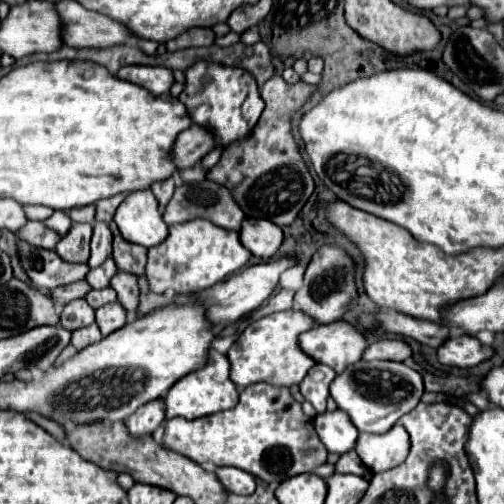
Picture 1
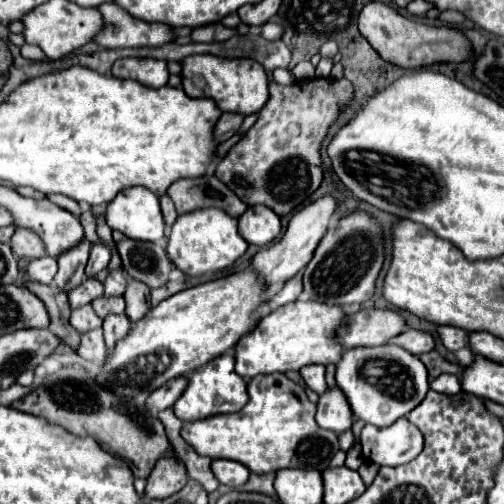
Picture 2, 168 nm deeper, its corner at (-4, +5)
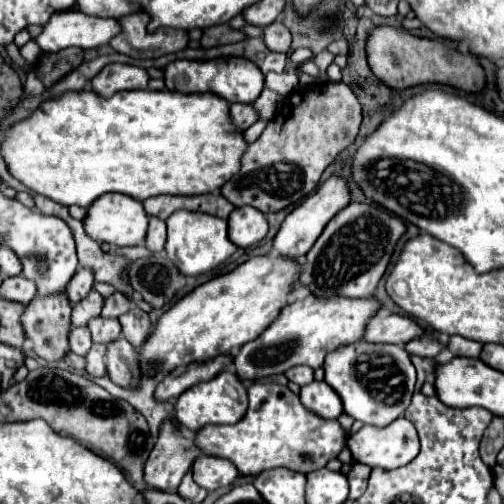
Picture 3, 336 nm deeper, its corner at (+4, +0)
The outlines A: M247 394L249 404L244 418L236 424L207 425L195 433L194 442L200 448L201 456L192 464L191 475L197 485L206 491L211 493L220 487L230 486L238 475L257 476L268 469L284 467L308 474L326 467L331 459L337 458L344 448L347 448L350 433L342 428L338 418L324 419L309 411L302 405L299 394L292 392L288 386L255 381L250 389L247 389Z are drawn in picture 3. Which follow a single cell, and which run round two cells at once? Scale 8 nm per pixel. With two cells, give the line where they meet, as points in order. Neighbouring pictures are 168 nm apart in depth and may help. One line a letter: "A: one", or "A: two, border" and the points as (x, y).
A: two, border (201, 454), (205, 453), (223, 457), (229, 460), (241, 473)

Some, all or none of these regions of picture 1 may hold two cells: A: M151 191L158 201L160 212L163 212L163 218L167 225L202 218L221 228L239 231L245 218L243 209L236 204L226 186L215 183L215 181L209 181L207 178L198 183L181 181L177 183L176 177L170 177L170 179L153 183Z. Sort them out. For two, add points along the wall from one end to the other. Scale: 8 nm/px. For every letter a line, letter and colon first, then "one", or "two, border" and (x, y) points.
A: two, border (176, 182), (170, 197), (163, 212)

